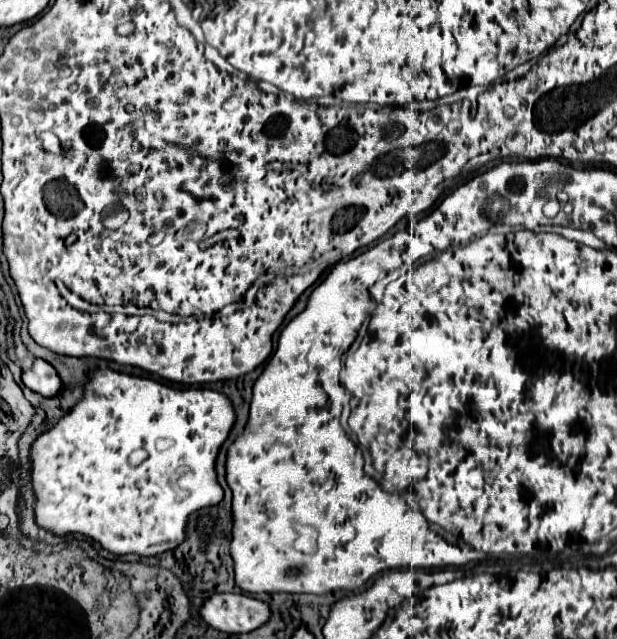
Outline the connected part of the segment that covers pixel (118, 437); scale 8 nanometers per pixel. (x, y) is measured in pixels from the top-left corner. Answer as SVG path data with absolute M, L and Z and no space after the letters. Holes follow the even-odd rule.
M95 368L91 376L87 376L87 382L83 386L83 396L81 400L65 414L61 416L53 426L43 430L33 444L29 446L29 462L31 462L31 482L33 482L33 494L35 494L35 504L33 504L33 514L35 514L35 524L55 536L67 536L67 534L83 534L95 542L101 544L103 550L111 552L113 556L127 556L127 554L137 554L137 556L155 556L167 550L175 550L183 540L185 540L185 528L187 520L191 514L217 506L223 500L223 488L217 482L217 472L215 472L215 460L219 454L221 444L227 440L229 430L233 428L237 414L233 410L233 404L229 396L225 396L219 390L213 388L177 388L169 386L165 382L153 380L153 378L143 378L143 376L133 376L125 372L113 372L109 368ZM137 448L147 450L147 460L143 460L139 466L129 464L129 454Z

